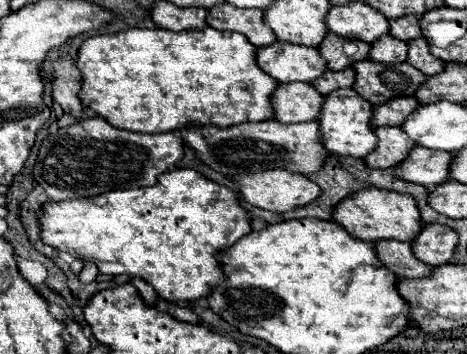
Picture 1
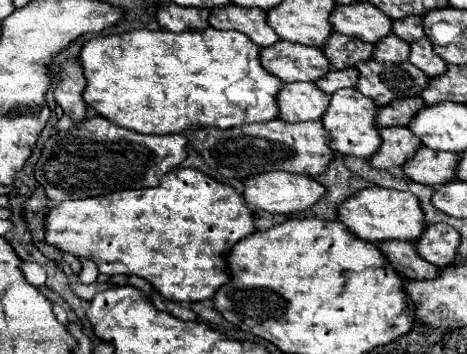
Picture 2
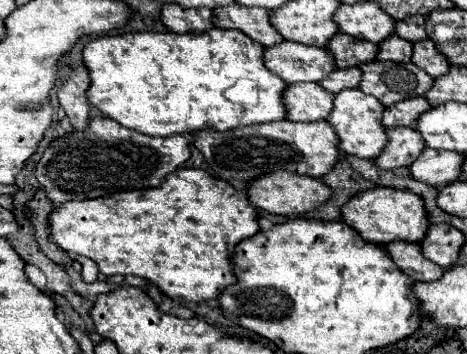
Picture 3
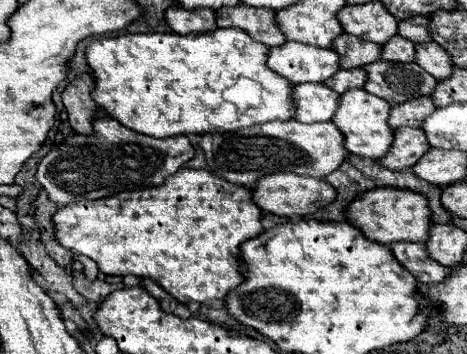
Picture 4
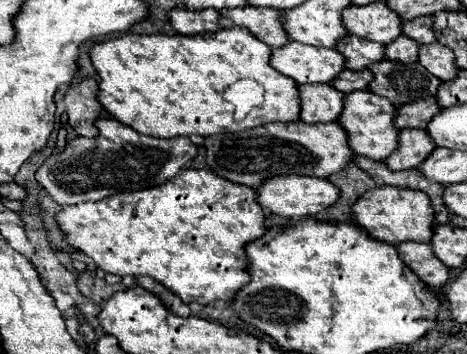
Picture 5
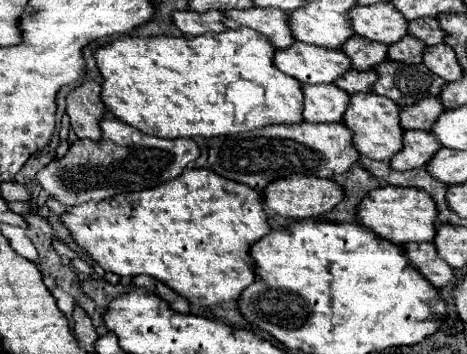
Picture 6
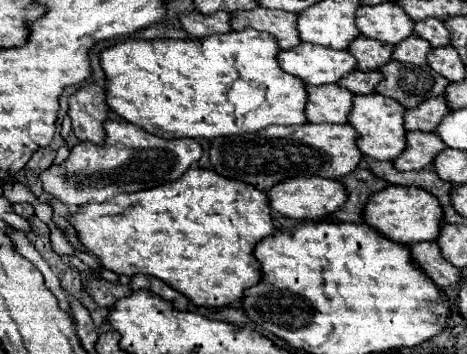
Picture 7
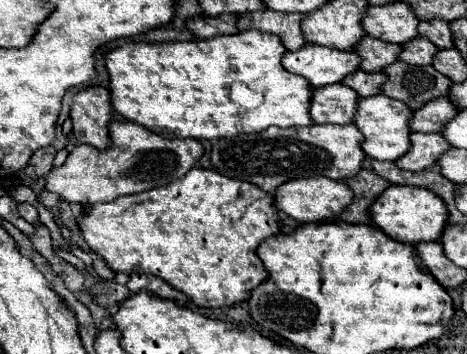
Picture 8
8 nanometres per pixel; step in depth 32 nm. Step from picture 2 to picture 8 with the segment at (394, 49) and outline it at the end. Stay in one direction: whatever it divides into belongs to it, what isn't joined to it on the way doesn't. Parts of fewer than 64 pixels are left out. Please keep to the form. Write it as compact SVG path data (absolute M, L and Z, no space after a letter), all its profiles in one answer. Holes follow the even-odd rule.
M416 38L406 44L402 44L404 50L400 54L400 60L412 64L412 66L428 66L432 64L432 56L438 52L430 40Z

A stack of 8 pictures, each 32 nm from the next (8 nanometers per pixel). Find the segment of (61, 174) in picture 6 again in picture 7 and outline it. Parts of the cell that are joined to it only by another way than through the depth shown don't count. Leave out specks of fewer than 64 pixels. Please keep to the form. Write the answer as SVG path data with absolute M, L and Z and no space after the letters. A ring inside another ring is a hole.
M108 120L104 124L106 144L96 146L80 142L70 150L70 156L60 166L50 166L40 174L44 190L68 206L88 202L106 202L118 194L132 194L156 188L180 178L202 156L202 146L194 138L166 140L144 132L140 126L126 120Z

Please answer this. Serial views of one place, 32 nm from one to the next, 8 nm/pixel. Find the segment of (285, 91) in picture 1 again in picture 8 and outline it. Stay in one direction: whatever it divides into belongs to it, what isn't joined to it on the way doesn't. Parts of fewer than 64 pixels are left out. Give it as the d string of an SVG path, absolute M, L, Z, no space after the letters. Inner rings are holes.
M344 84L316 88L312 94L310 114L316 124L350 124L356 116L358 92Z

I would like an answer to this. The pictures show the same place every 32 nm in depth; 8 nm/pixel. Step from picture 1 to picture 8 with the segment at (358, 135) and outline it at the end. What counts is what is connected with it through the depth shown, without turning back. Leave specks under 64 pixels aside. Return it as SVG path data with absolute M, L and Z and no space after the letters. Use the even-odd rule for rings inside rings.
M376 94L376 96L370 96L370 98L360 98L354 124L364 134L364 142L362 142L364 152L368 156L376 158L376 160L396 162L412 146L412 142L410 142L410 132L412 130L408 128L410 118L412 118L412 108L408 108L408 104L404 104L400 100L392 100L384 94Z

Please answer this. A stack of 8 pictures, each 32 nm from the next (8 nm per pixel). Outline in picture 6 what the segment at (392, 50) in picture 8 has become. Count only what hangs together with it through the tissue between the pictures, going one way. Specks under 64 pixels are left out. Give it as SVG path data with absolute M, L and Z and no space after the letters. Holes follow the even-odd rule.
M352 36L342 50L352 58L352 68L356 70L370 70L388 60L388 44L384 46L362 36Z

